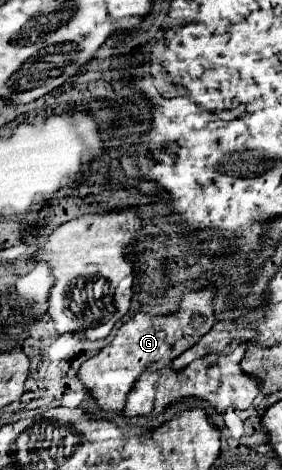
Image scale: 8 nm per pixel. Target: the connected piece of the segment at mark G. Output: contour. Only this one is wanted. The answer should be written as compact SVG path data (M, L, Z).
M201 289L187 293L181 301L181 309L175 315L153 317L147 313L137 313L131 321L123 323L105 349L101 349L95 357L87 359L79 369L79 379L89 389L91 397L97 401L99 409L109 413L121 413L127 393L133 383L141 377L141 373L153 365L153 369L167 367L173 359L177 359L185 349L193 347L201 335L209 333L215 315L213 315L213 293L215 289Z

